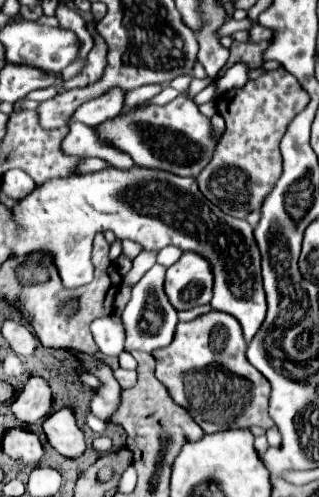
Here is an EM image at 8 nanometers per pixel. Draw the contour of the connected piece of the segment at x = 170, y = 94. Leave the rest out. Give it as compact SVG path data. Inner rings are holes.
M162 87L162 91L160 91L158 95L154 95L152 99L148 99L148 101L142 103L140 107L148 107L148 105L166 105L166 103L170 103L176 95L178 95L176 89L172 89L172 87Z

